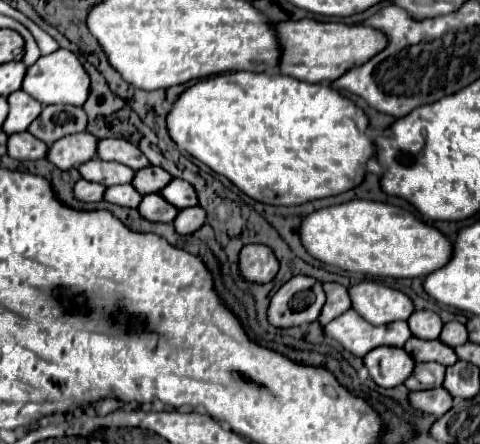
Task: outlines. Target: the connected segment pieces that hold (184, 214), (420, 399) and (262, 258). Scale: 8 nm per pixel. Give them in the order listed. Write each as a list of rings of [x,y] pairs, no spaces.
[[[196,206],[196,208],[184,208],[172,222],[178,234],[194,234],[206,224],[206,210]]]
[[[432,388],[432,390],[422,390],[422,392],[412,392],[410,394],[410,404],[424,414],[434,414],[434,416],[444,416],[452,408],[452,394],[446,388]]]
[[[248,244],[240,252],[240,270],[250,282],[270,282],[278,268],[280,262],[266,244]]]

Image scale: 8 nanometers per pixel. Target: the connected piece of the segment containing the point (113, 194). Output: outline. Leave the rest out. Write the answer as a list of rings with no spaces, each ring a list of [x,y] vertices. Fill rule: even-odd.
[[[122,184],[122,186],[112,186],[104,194],[106,202],[118,204],[118,206],[128,206],[128,208],[138,208],[142,202],[142,194],[132,186],[132,184]]]

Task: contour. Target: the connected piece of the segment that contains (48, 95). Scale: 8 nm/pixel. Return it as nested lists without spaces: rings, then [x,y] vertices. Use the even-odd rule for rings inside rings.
[[[60,48],[48,56],[40,56],[40,60],[28,68],[22,90],[28,92],[38,102],[42,102],[44,106],[48,106],[48,104],[82,106],[88,98],[88,92],[90,92],[90,76],[74,52]]]

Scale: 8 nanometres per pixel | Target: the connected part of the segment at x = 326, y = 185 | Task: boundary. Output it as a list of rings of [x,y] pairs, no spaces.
[[[250,71],[228,72],[228,74],[212,76],[208,80],[200,80],[198,84],[190,86],[176,100],[176,104],[172,106],[172,110],[168,114],[168,132],[180,148],[184,148],[188,154],[198,158],[206,166],[210,166],[214,172],[232,180],[250,198],[254,198],[258,202],[264,202],[264,204],[272,204],[272,206],[298,206],[298,204],[312,202],[312,200],[318,200],[318,198],[336,196],[336,194],[342,194],[342,192],[348,192],[348,190],[360,186],[364,182],[364,176],[366,176],[366,162],[376,154],[374,140],[366,134],[366,130],[368,130],[368,116],[364,114],[364,110],[360,106],[356,106],[350,98],[342,96],[332,86],[328,86],[328,84],[308,84],[308,82],[296,80],[296,78],[286,76],[286,74],[264,74],[264,72],[260,72],[260,74]]]

